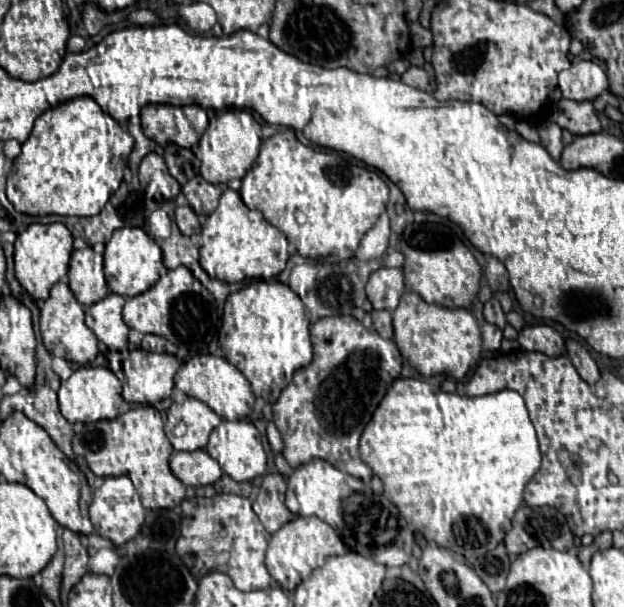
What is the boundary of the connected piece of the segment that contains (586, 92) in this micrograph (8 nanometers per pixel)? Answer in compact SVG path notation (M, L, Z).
M573 62L571 68L559 72L559 90L567 100L593 100L607 90L607 74L595 62Z

